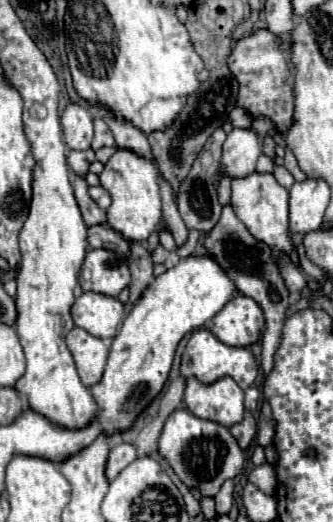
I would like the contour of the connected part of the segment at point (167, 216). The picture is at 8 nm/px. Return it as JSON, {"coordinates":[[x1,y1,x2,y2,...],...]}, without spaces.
{"coordinates":[[159,175,159,187,161,187,161,199,163,199,163,221,169,229,169,233,173,235,177,247,181,247,187,241,187,227,177,211,175,191,171,191,171,185,163,179,163,175]]}

